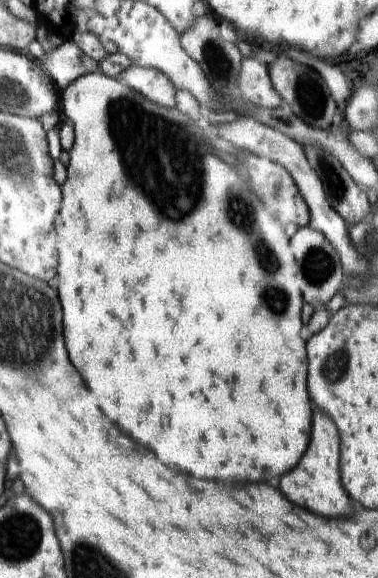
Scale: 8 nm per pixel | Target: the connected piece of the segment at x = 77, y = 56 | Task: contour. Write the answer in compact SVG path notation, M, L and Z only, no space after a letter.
M65 41L56 47L49 57L45 56L43 64L62 89L66 89L86 73L100 72L99 63L88 57L72 41Z

